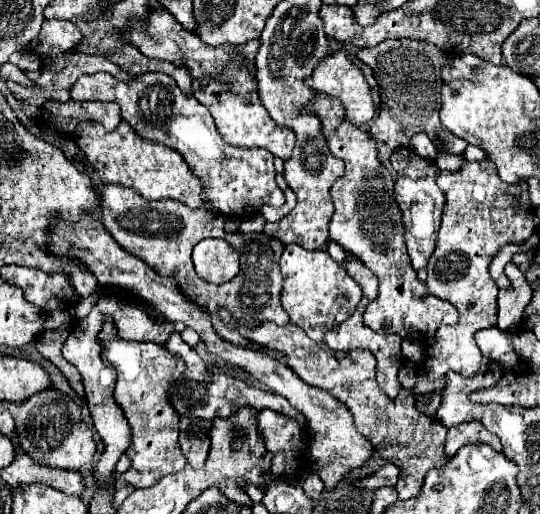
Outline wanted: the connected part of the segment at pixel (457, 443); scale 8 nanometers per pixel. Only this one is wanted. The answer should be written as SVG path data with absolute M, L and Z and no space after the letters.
M477 421L471 423L463 423L457 427L451 427L447 433L447 443L445 443L445 453L449 457L453 457L463 445L467 443L487 443L493 445L497 451L501 451L501 443L493 433L487 433L485 427L481 427Z

